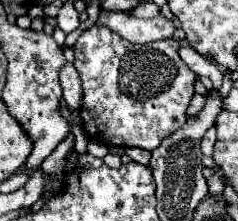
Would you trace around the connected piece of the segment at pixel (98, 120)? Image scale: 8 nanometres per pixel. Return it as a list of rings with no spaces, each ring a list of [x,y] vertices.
[[[93,26],[85,30],[75,44],[75,68],[83,80],[83,104],[81,118],[83,128],[91,140],[107,142],[111,146],[135,146],[143,150],[155,150],[167,136],[179,130],[187,122],[187,108],[191,96],[195,94],[193,82],[195,74],[183,66],[183,60],[177,54],[177,40],[159,40],[151,44],[131,44],[123,40],[117,32],[107,30],[105,26]]]

